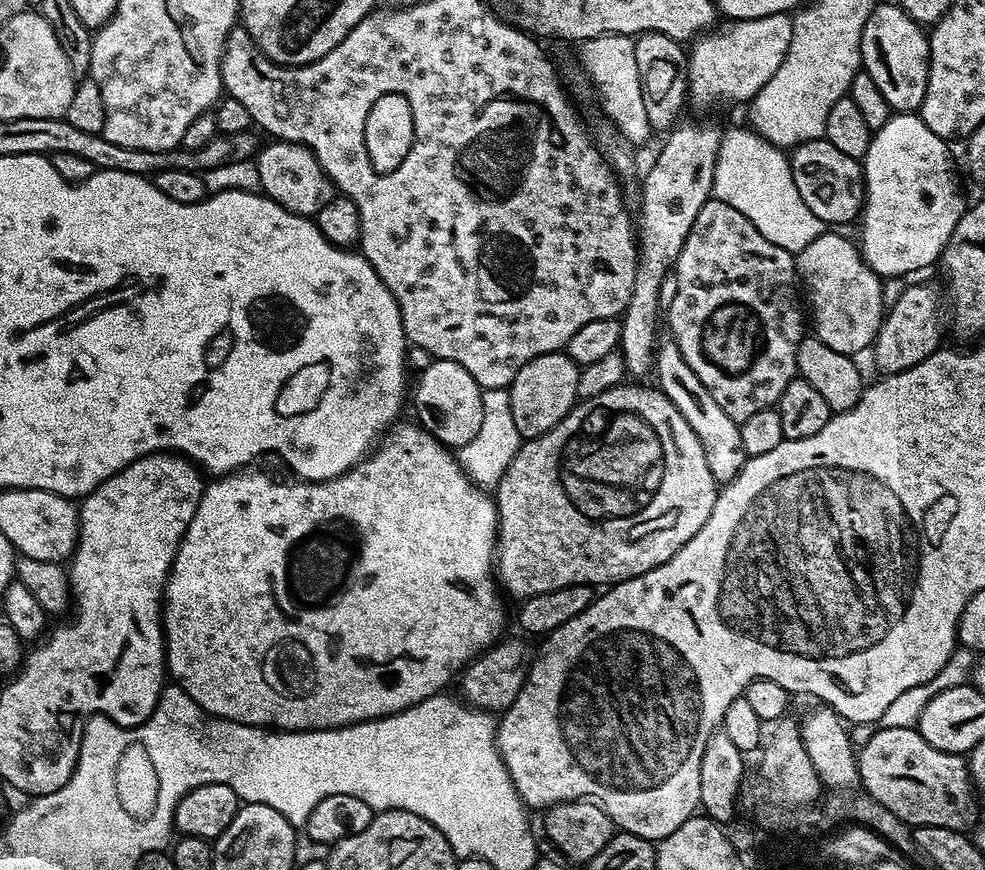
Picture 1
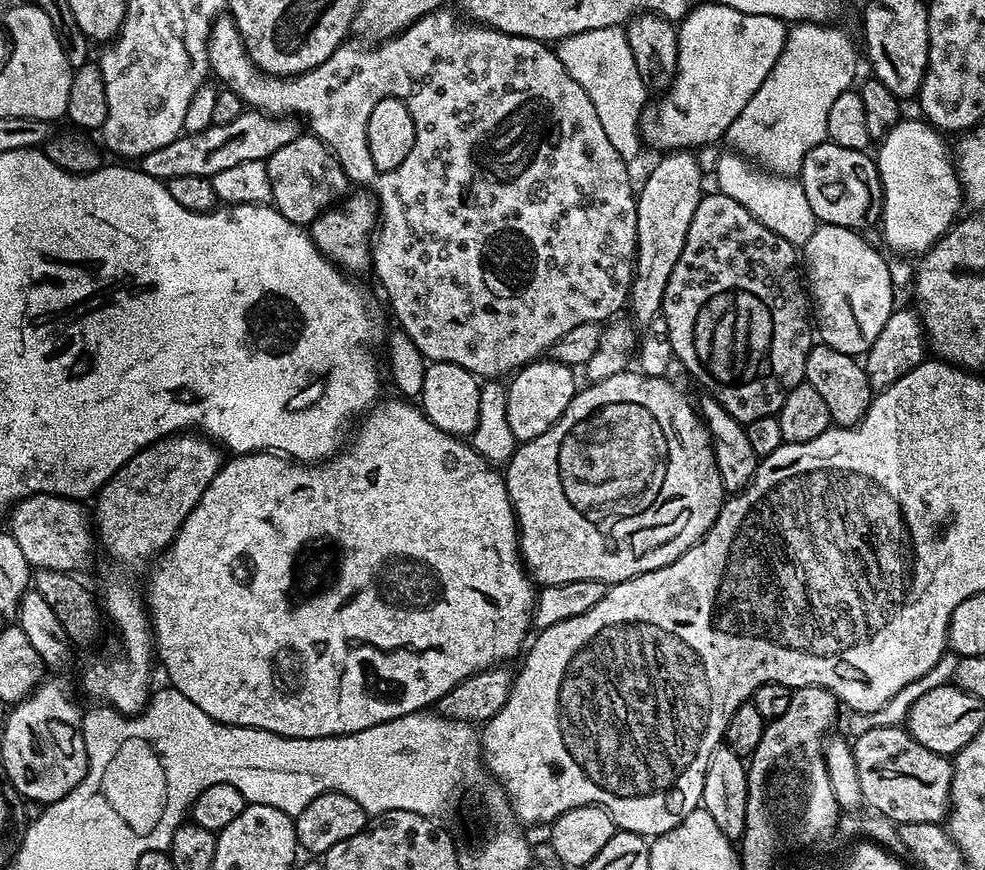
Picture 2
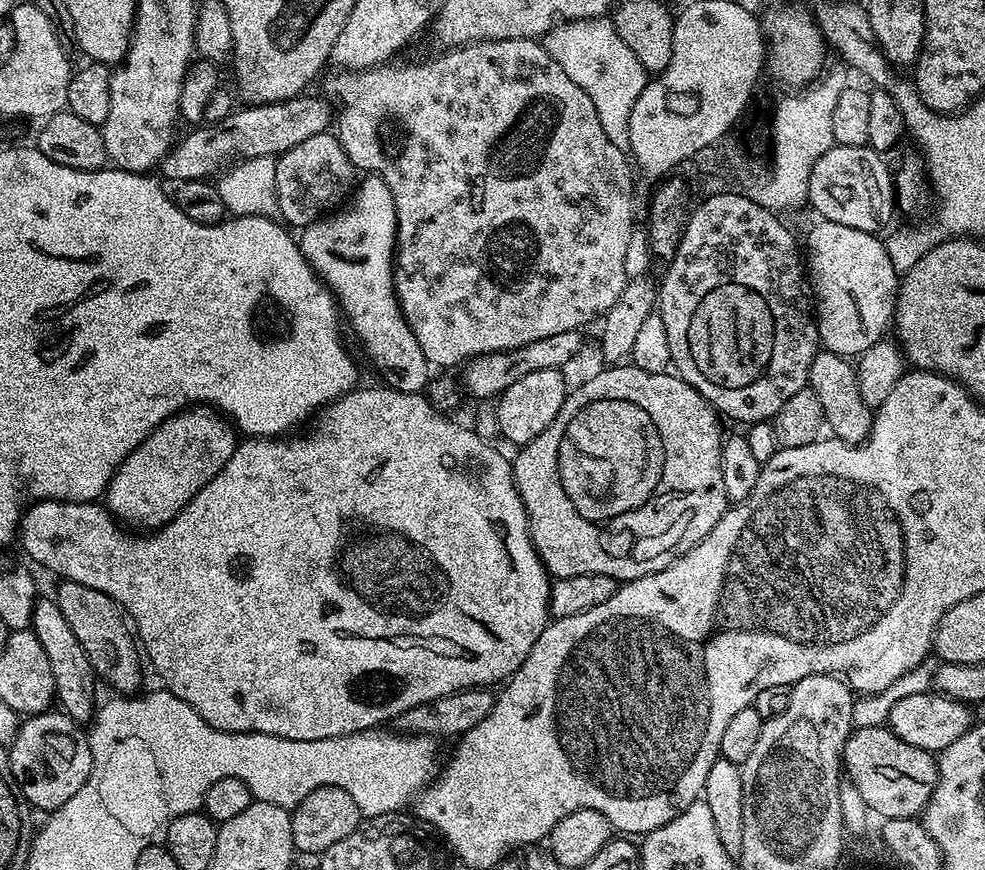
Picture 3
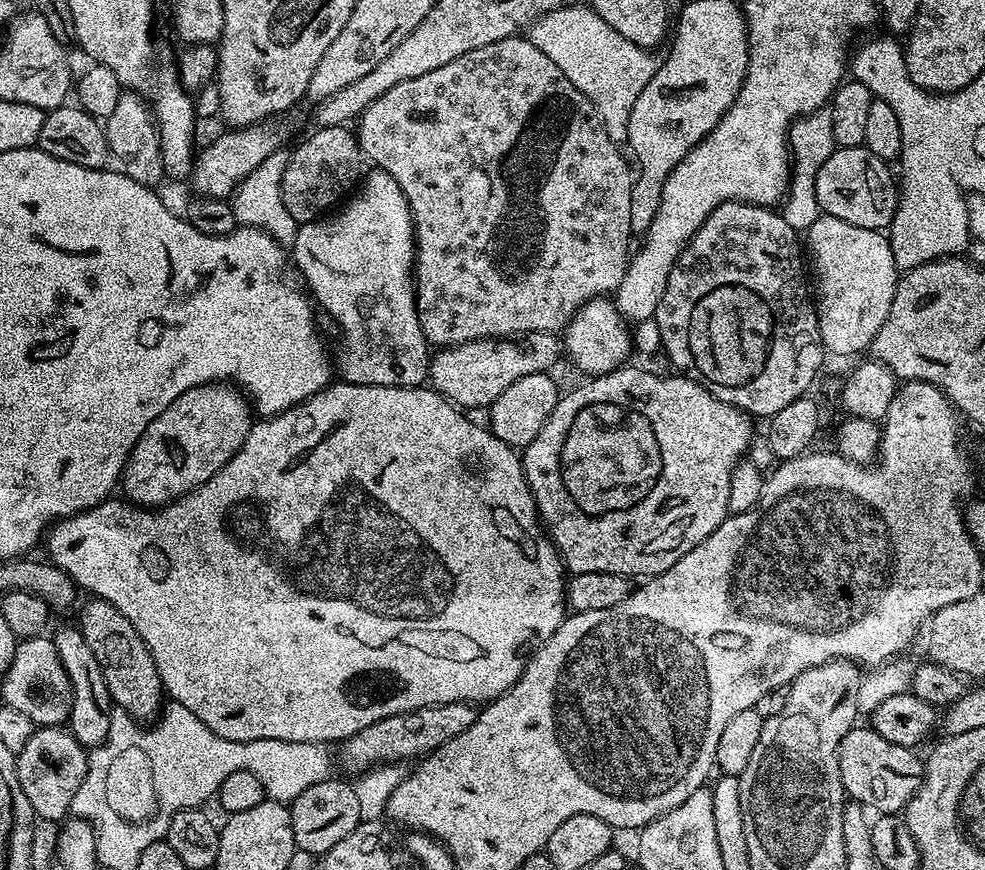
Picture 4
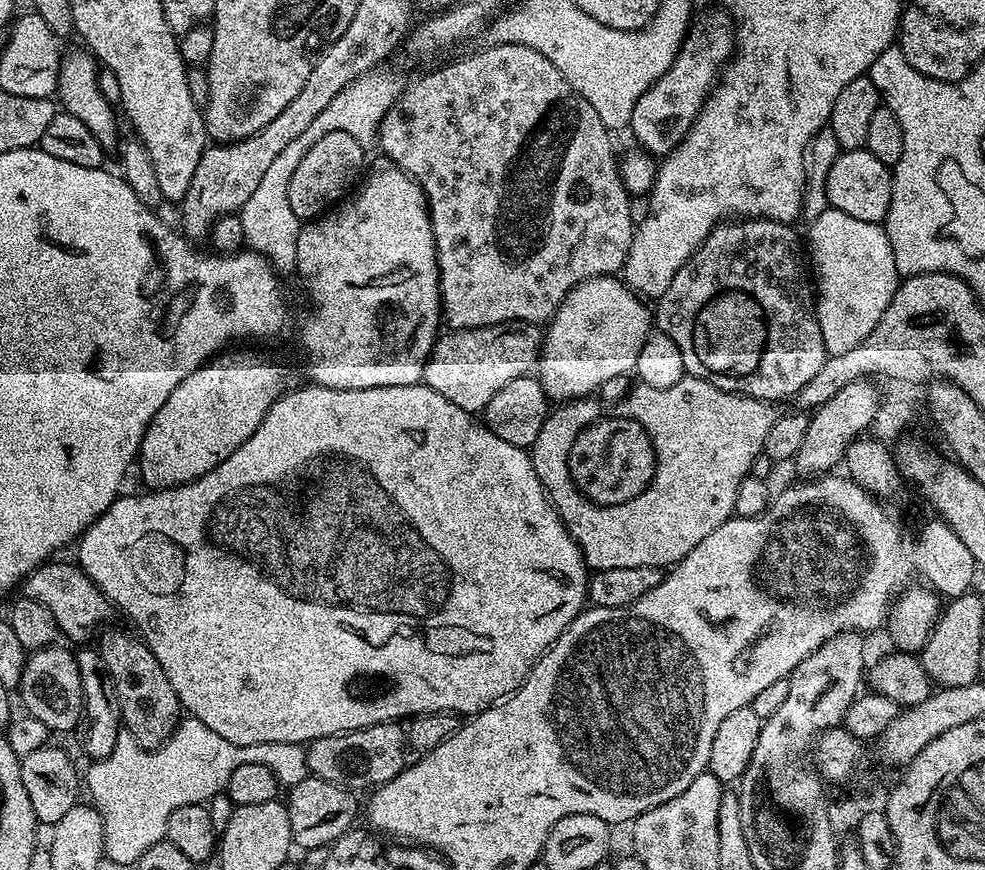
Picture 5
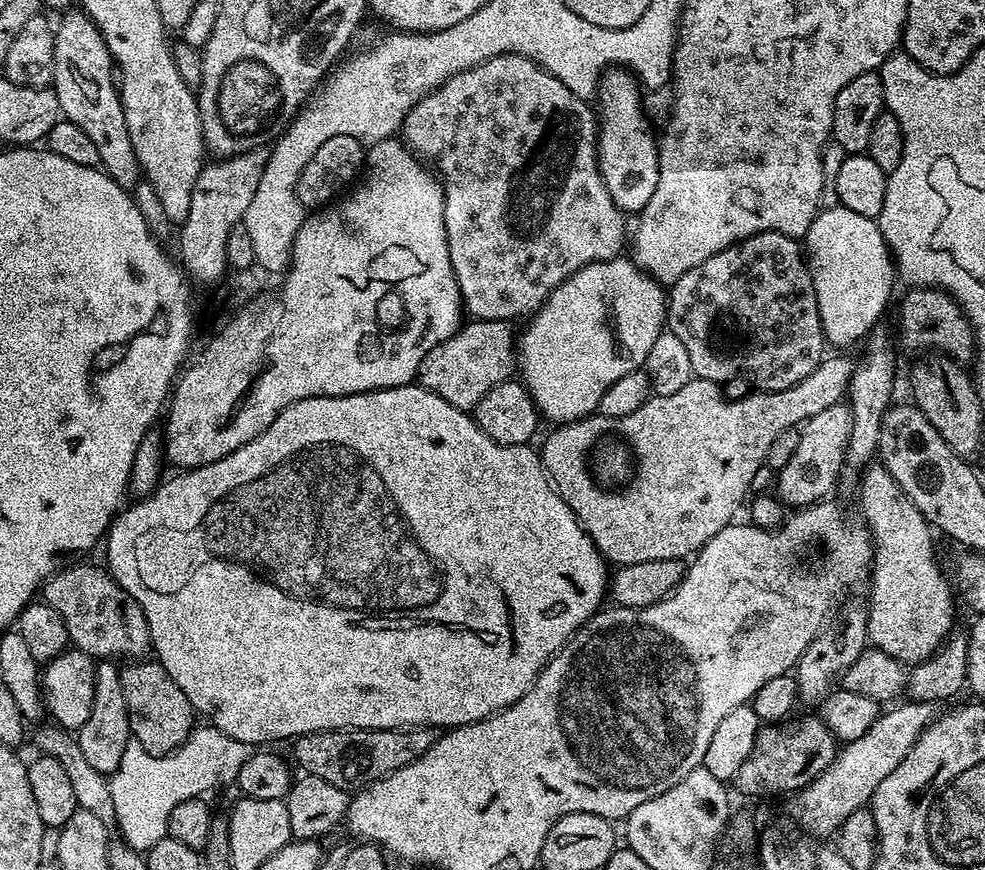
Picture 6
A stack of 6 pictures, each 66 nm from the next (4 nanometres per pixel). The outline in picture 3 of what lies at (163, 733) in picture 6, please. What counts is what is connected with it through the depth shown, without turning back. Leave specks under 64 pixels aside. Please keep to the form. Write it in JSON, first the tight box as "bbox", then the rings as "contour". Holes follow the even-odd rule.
{"bbox":[54,580,144,693],"contour":[[[60,580],[57,585],[54,593],[56,605],[62,610],[66,622],[70,622],[70,630],[74,630],[78,642],[82,642],[97,677],[116,691],[113,693],[139,693],[140,683],[144,680],[144,668],[140,665],[142,652],[121,605],[102,590],[82,586],[73,580]]]}

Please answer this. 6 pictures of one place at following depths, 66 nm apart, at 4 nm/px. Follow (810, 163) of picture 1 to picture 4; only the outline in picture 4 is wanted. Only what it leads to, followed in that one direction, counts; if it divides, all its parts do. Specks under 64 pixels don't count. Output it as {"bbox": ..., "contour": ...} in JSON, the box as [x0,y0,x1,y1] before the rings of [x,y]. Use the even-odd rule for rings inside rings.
{"bbox":[816,147,898,232],"contour":[[[866,147],[837,148],[822,162],[822,170],[818,170],[816,197],[821,213],[834,218],[842,218],[842,222],[850,222],[850,226],[862,226],[875,232],[887,229],[896,213],[898,184],[889,165],[882,158],[870,154]]]}

